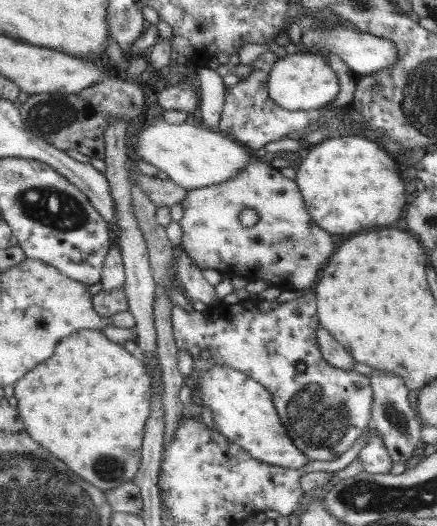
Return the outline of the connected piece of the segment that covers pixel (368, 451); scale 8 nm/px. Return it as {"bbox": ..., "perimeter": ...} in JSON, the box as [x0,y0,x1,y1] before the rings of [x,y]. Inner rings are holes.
{"bbox":[357,430,393,474],"perimeter":[[[377,430],[369,432],[366,437],[366,445],[359,451],[357,459],[367,473],[384,474],[393,467],[383,437]]]}

